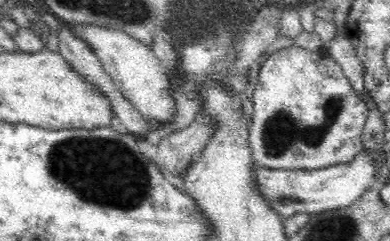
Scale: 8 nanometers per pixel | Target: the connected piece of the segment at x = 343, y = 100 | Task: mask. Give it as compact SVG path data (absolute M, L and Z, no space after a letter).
M291 45L273 52L260 65L259 80L253 91L253 116L249 124L249 149L253 151L253 160L255 164L261 167L269 167L271 169L324 169L339 163L348 163L353 157L364 148L362 132L366 125L368 117L368 106L366 102L359 96L359 93L353 89L349 83L347 76L341 70L339 63L331 57L324 49L319 51L309 51L301 46Z

